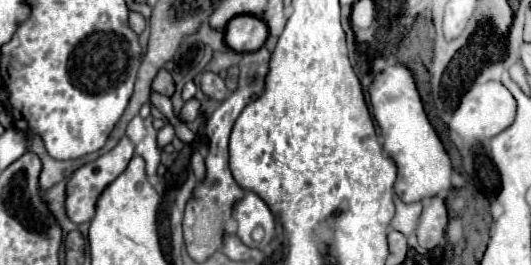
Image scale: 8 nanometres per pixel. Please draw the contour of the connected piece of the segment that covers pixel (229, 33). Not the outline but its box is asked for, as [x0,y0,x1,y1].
[225,17,267,51]

